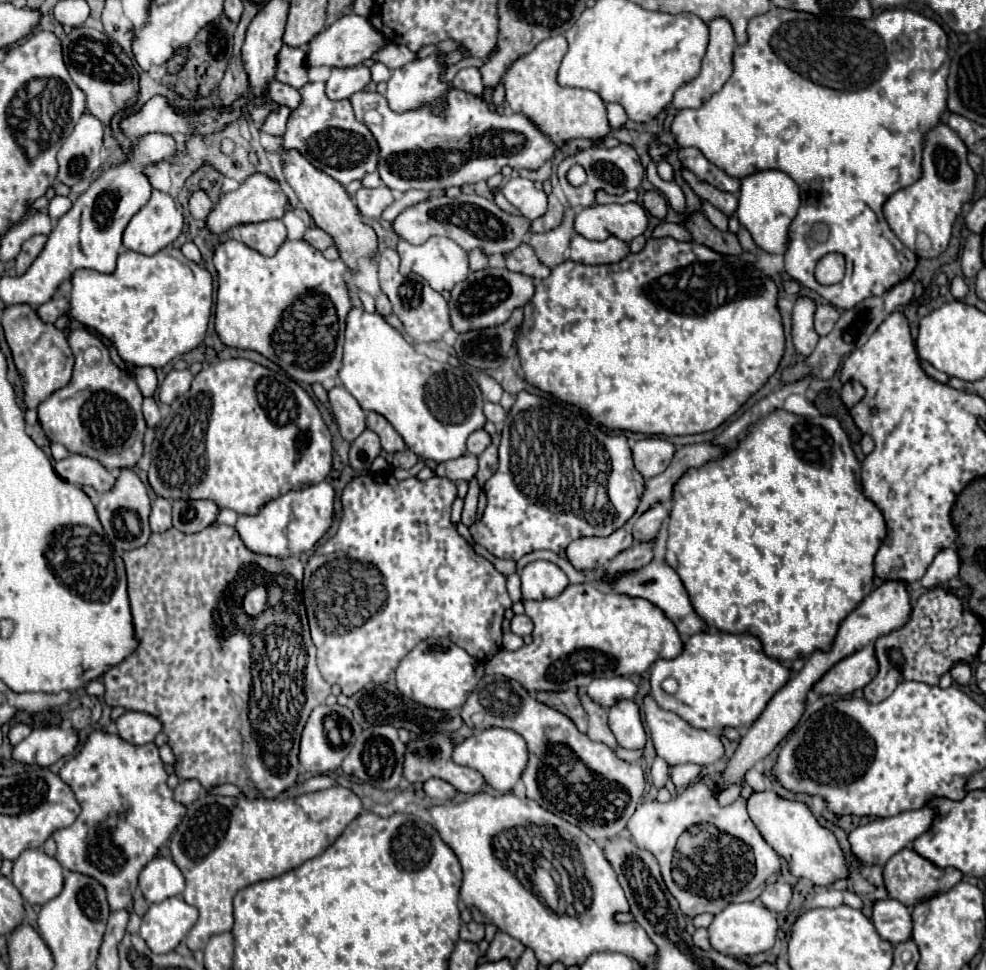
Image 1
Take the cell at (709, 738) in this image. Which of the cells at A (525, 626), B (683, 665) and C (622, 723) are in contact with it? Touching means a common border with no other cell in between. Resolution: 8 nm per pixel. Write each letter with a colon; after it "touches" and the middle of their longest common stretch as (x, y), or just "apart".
A: apart
B: touches (680, 716)
C: touches (644, 723)

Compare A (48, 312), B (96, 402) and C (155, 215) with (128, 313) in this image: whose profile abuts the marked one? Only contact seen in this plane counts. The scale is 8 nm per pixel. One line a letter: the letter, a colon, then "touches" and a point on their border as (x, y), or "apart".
A: touches (70, 306)
B: touches (96, 333)
C: touches (146, 254)

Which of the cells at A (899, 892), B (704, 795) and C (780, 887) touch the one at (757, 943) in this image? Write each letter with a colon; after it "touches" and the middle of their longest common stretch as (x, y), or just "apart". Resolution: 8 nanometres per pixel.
A: apart
B: touches (736, 902)
C: touches (765, 907)

